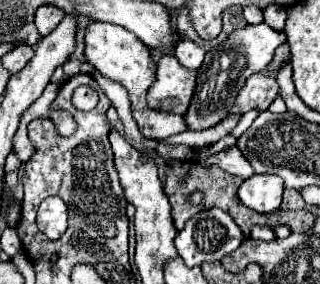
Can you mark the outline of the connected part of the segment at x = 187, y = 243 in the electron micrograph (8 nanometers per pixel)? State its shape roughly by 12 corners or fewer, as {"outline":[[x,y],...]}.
{"outline":[[219,208],[185,224],[175,246],[187,266],[215,262],[243,234]]}

